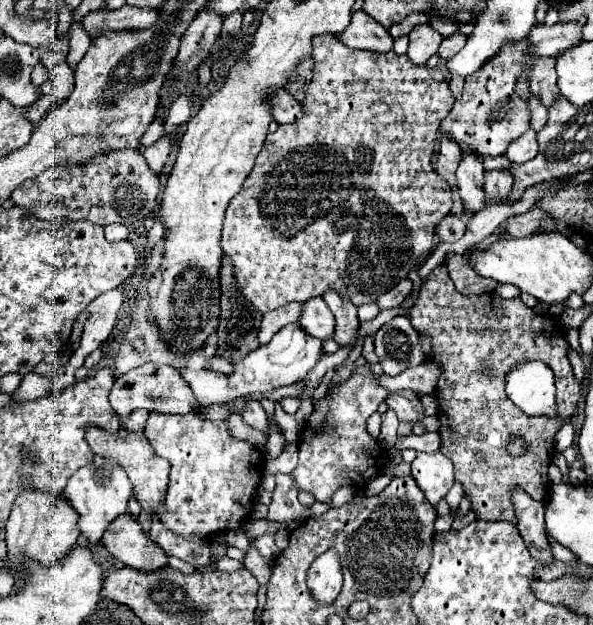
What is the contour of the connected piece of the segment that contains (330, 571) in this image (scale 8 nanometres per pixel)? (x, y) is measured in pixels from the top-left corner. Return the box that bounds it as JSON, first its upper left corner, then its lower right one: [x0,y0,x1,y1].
[306,549,343,603]

